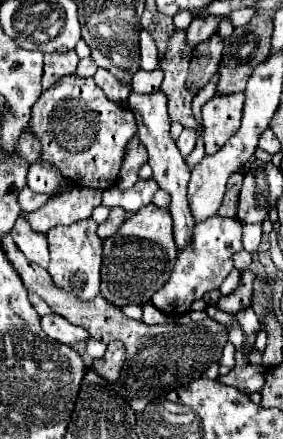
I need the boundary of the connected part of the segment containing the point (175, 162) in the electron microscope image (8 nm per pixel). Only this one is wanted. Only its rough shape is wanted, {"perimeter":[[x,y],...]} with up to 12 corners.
{"perimeter":[[130,94],[138,138],[170,214],[190,214],[190,168],[170,136],[164,94]]}

